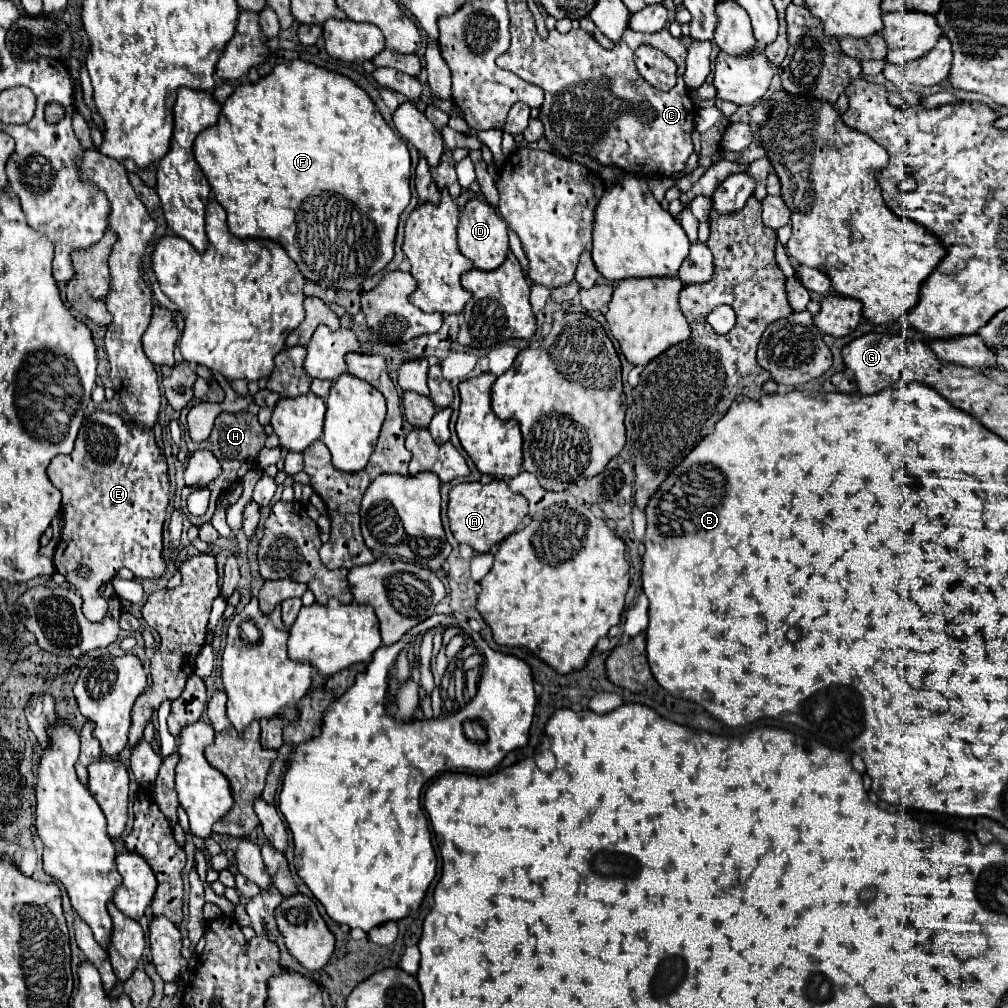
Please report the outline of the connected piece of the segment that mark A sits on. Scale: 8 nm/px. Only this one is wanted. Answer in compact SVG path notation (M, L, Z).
M492 480L490 484L482 484L482 482L462 482L456 484L450 490L450 502L448 502L448 518L450 518L450 528L452 534L458 542L470 544L476 552L490 552L492 546L500 544L504 538L508 538L510 534L514 534L520 526L522 520L528 514L528 500L522 494L516 494L510 490L510 486L504 480Z

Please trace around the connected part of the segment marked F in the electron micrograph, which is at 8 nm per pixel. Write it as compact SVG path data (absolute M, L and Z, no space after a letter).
M292 60L286 64L278 64L268 76L260 78L256 84L250 84L250 82L240 84L232 92L232 96L222 104L218 122L196 136L194 156L204 176L208 178L216 200L228 212L230 232L238 238L268 238L268 240L278 242L288 252L288 256L298 264L300 272L308 280L314 280L316 284L320 284L322 288L354 290L366 278L380 272L392 260L398 220L410 202L410 154L408 154L404 140L396 136L394 130L386 124L386 120L382 118L382 114L378 112L370 96L348 76L330 72L326 68L320 68L304 60Z

